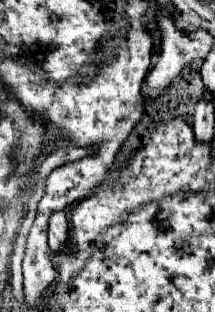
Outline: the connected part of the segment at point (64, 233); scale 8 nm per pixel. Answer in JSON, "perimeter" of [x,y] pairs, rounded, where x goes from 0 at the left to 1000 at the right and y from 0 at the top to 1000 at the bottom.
{"perimeter":[[[260,676],[223,708],[223,785],[242,804],[279,804],[316,779],[316,708],[298,676]]]}

